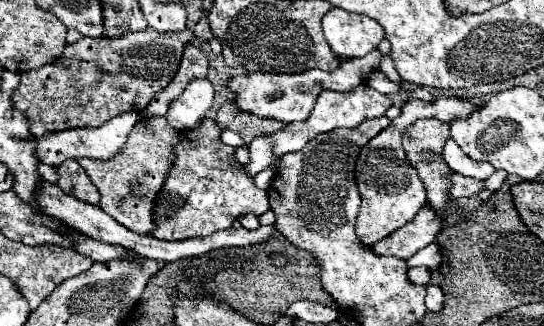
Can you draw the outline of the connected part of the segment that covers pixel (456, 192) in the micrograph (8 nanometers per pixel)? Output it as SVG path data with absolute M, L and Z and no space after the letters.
M452 173L450 175L450 197L452 199L460 199L460 197L472 197L476 193L482 191L482 181L472 179L472 177L464 177L460 173Z

